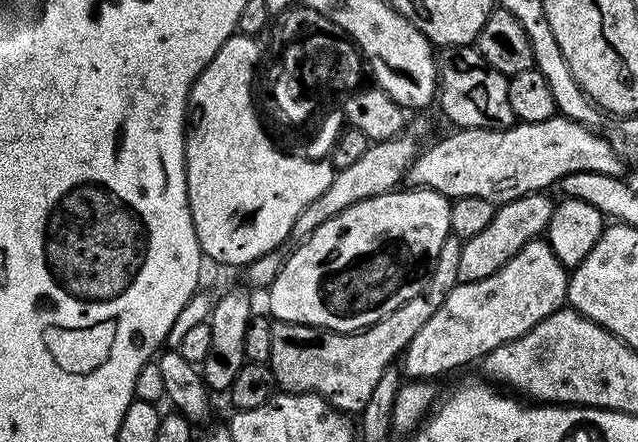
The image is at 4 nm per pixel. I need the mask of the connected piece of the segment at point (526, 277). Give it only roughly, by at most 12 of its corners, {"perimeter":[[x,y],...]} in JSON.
{"perimeter":[[545,238],[516,281],[458,283],[400,364],[414,381],[485,360],[563,310]]}

